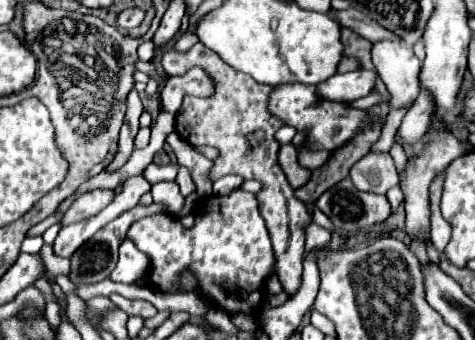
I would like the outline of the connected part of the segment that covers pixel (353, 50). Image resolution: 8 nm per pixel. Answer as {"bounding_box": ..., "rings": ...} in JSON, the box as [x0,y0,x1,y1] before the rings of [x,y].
{"bounding_box":[341,27,375,71],"rings":[[[341,27],[341,39],[343,39],[343,57],[355,57],[361,63],[361,69],[375,71],[375,65],[371,63],[371,41],[363,39],[361,35],[355,35],[351,29]]]}

